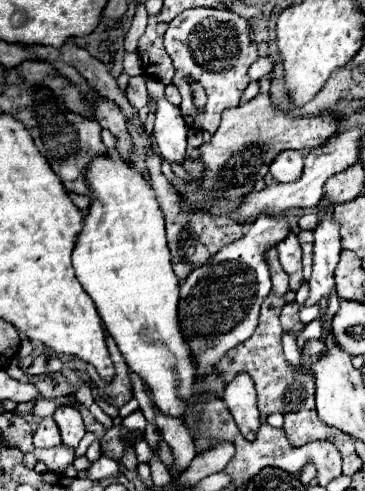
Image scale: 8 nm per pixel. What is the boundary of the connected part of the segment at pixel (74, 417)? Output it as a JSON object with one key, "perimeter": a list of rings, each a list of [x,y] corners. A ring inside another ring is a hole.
{"perimeter":[[[60,406],[54,412],[54,420],[60,428],[62,444],[70,446],[70,448],[76,448],[80,444],[80,440],[84,438],[84,434],[86,434],[80,412],[74,406]]]}

